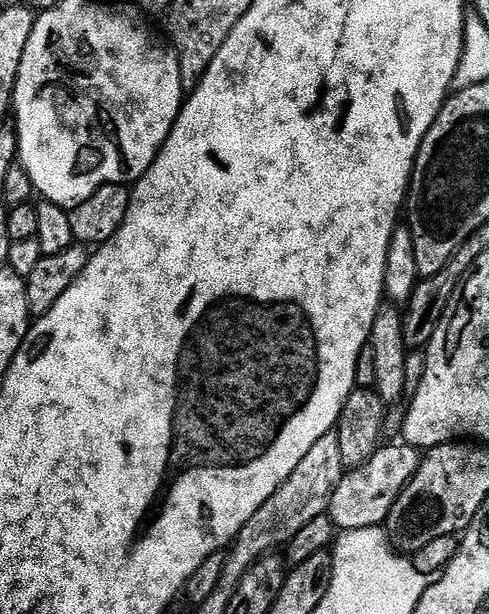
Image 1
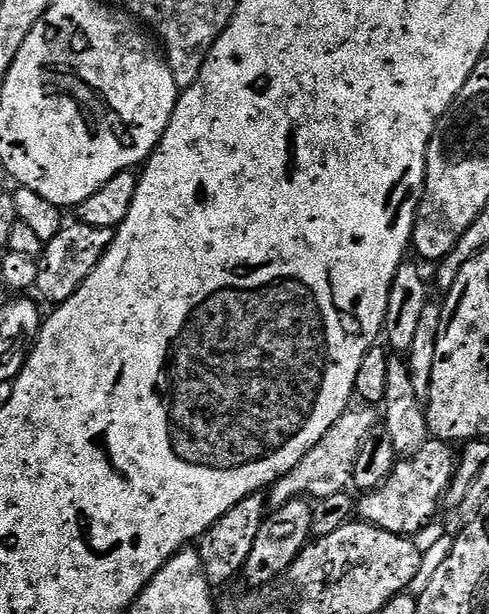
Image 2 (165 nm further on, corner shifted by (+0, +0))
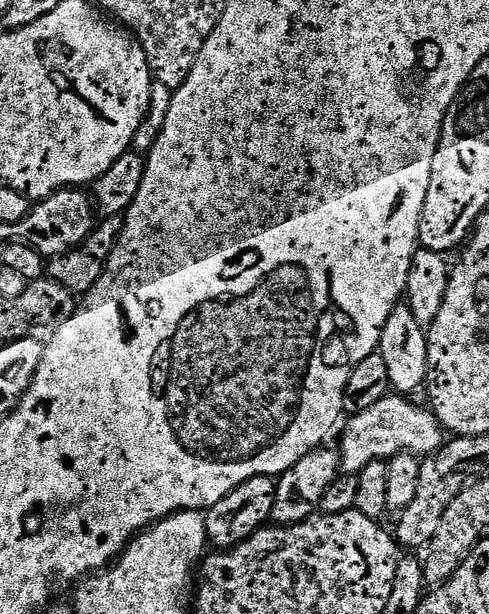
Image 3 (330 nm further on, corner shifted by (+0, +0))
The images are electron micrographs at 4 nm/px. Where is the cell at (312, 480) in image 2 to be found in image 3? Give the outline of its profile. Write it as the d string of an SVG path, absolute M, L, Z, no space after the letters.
M389 394L382 402L374 402L366 410L355 413L348 425L345 423L344 441L338 444L345 473L358 474L375 460L391 461L408 453L427 458L440 451L446 443L446 433L436 418L435 411L419 408L415 399L404 394Z

